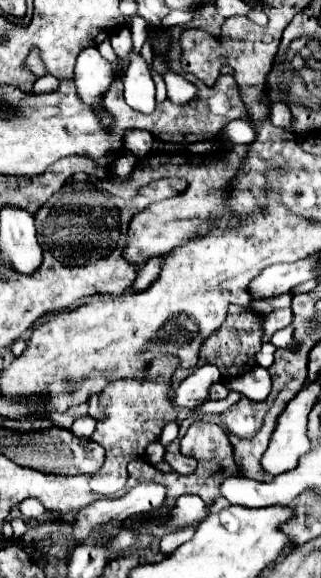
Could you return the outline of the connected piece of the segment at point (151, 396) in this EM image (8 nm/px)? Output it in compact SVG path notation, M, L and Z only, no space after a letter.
M159 355L151 359L151 367L147 367L147 379L121 379L115 383L109 383L105 391L99 395L99 403L103 405L107 419L97 423L95 433L91 439L97 439L99 445L109 449L119 449L123 453L135 453L143 455L145 447L151 441L157 441L161 435L161 429L177 421L177 407L171 401L171 375L181 367L179 359L175 355Z

